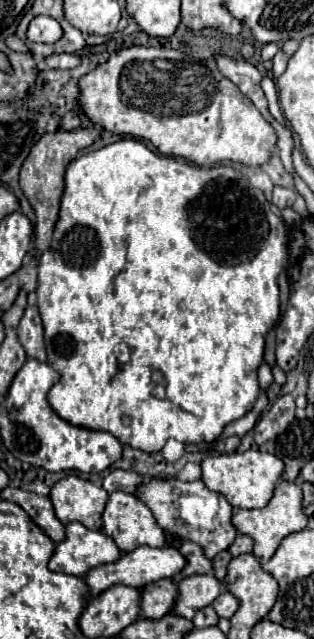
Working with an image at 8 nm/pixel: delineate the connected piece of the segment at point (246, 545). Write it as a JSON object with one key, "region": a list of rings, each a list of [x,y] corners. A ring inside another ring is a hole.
{"region":[[[238,533],[236,535],[236,541],[232,543],[232,547],[230,547],[230,553],[232,553],[232,557],[238,557],[238,555],[242,555],[242,553],[250,553],[252,551],[252,537],[248,537],[248,535],[242,535],[242,533]]]}

